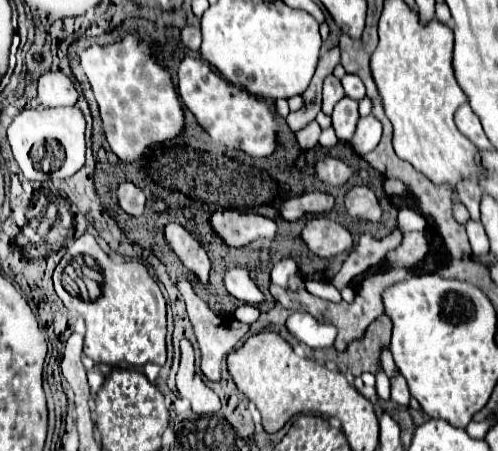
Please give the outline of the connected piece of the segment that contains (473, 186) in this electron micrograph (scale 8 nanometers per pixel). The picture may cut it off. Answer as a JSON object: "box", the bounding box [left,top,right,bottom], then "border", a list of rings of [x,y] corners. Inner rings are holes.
{"box":[457,179,481,221],"border":[[[464,179],[457,185],[460,201],[466,206],[473,220],[480,221],[481,191],[476,182]]]}

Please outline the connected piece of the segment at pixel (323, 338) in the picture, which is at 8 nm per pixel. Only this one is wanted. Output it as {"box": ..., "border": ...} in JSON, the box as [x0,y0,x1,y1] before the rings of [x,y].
{"box":[285,311,337,349],"border":[[[305,311],[291,313],[285,321],[285,327],[297,341],[303,341],[305,345],[315,349],[333,347],[337,335],[337,329],[333,325],[321,325]]]}

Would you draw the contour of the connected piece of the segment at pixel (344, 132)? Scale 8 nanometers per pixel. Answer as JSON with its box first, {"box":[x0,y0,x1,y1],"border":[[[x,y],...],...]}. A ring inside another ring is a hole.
{"box":[331,97,359,141],"border":[[[343,97],[335,105],[331,119],[333,119],[333,129],[337,133],[337,139],[339,141],[351,141],[351,137],[357,129],[357,121],[359,121],[359,105],[353,99]]]}

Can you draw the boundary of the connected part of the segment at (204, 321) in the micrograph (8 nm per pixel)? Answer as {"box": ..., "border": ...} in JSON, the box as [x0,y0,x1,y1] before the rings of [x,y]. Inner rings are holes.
{"box":[175,273,249,381],"border":[[[193,273],[183,275],[183,277],[179,277],[175,281],[179,293],[183,295],[183,299],[187,303],[187,315],[189,315],[189,321],[193,325],[193,331],[195,331],[195,337],[197,337],[197,343],[199,343],[199,349],[201,349],[201,371],[205,373],[205,377],[209,381],[219,381],[219,377],[221,377],[221,361],[235,349],[237,341],[247,333],[249,325],[245,325],[245,323],[241,323],[237,319],[229,319],[229,317],[223,319],[223,317],[215,315],[207,307],[207,303],[195,293],[195,283],[197,283],[197,279],[195,279]]]}

